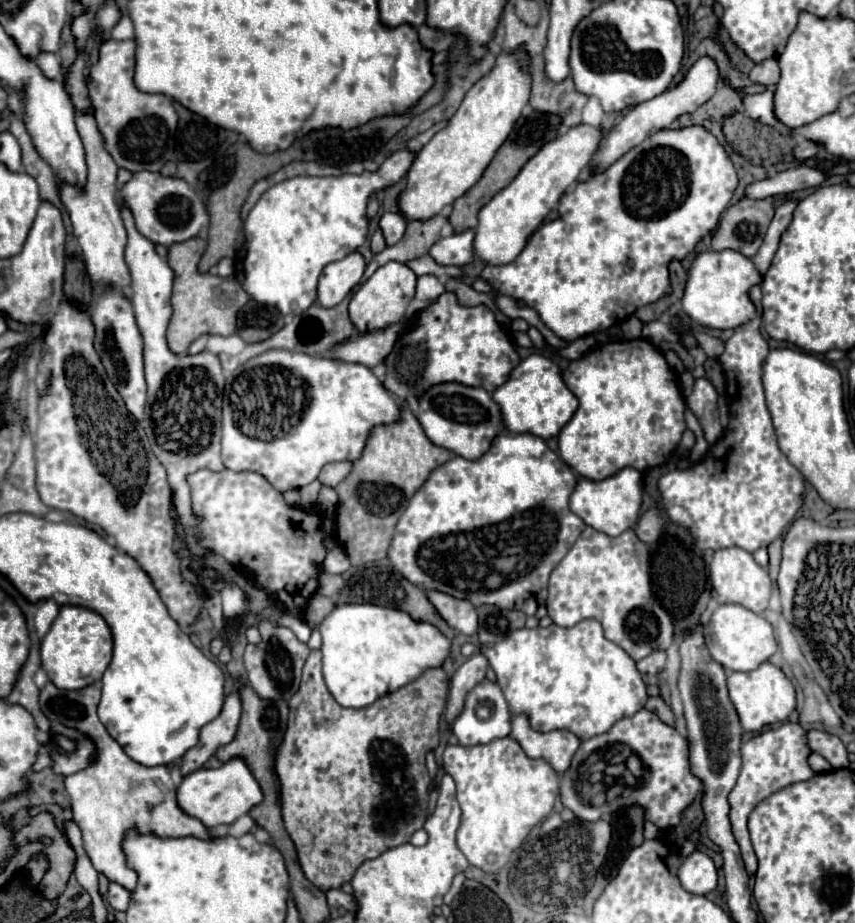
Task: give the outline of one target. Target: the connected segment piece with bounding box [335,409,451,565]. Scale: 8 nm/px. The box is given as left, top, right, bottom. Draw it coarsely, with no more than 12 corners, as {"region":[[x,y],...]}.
{"region":[[409,409],[375,427],[339,495],[351,565],[387,555],[409,499],[451,453]]}

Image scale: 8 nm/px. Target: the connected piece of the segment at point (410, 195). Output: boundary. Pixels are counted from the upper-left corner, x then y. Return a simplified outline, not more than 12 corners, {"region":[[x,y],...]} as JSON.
{"region":[[501,53],[417,153],[397,201],[439,215],[479,181],[529,101],[529,59]]}

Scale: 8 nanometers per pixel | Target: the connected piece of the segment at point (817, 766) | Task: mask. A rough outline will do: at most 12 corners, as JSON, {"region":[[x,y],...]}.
{"region":[[821,755],[807,757],[807,763],[815,773],[831,769]]}

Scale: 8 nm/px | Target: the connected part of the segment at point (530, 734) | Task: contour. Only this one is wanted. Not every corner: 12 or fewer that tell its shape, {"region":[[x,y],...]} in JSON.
{"region":[[515,715],[511,737],[527,757],[545,759],[557,773],[581,743],[571,731],[535,731]]}

